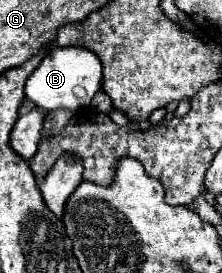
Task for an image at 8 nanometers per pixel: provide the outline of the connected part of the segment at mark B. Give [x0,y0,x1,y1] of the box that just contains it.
[25,46,101,112]

